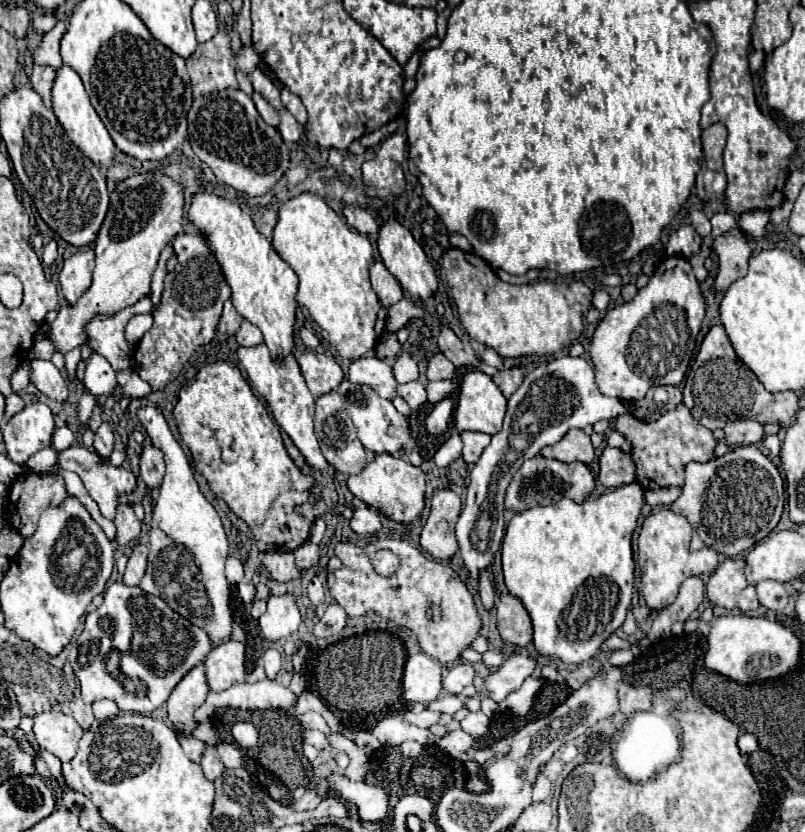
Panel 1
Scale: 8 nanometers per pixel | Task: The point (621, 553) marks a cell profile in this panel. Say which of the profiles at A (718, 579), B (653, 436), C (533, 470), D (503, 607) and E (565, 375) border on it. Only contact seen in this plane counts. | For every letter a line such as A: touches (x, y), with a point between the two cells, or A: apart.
A: apart
B: touches (640, 485)
C: touches (552, 501)
D: touches (527, 611)
E: touches (504, 533)

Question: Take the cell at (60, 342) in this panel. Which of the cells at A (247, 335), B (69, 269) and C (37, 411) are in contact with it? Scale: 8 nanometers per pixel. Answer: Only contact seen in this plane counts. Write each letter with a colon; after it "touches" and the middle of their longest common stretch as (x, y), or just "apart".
A: apart
B: touches (91, 277)
C: apart

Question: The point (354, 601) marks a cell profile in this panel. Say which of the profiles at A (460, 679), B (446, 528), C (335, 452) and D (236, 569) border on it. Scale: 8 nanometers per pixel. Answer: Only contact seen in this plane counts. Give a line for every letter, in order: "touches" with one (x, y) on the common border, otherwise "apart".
A: touches (453, 665)
B: touches (432, 555)
C: apart
D: apart

